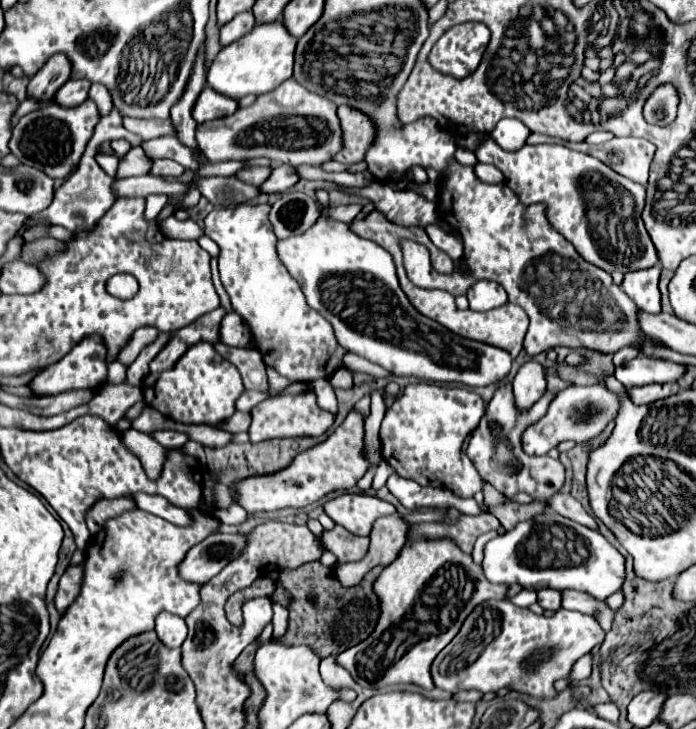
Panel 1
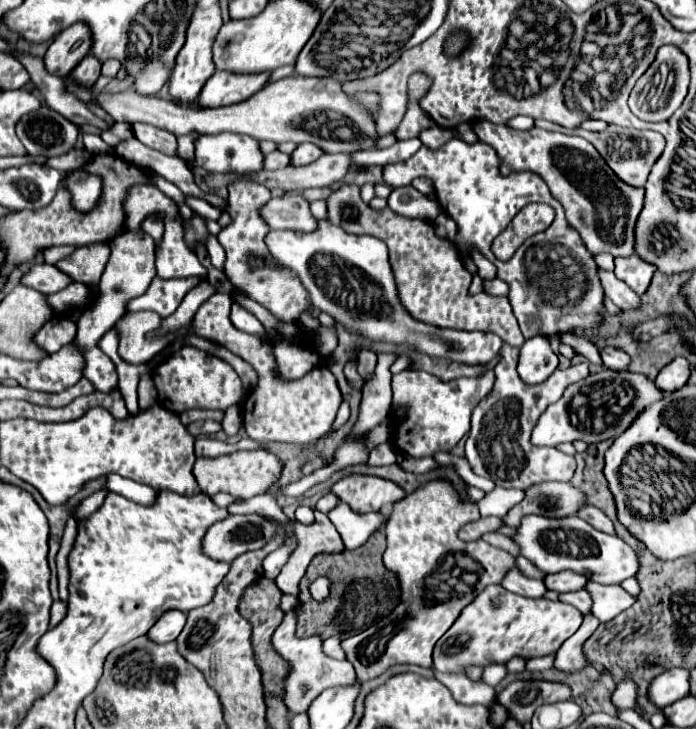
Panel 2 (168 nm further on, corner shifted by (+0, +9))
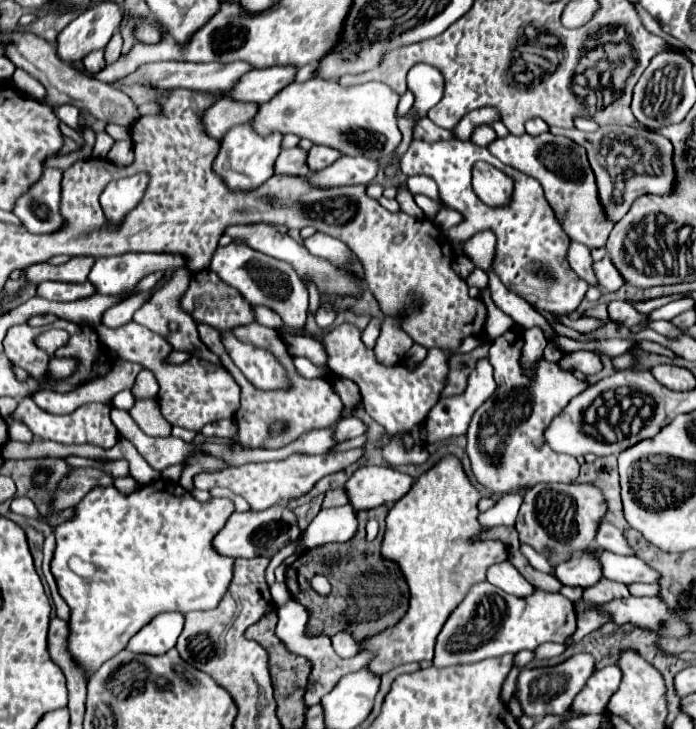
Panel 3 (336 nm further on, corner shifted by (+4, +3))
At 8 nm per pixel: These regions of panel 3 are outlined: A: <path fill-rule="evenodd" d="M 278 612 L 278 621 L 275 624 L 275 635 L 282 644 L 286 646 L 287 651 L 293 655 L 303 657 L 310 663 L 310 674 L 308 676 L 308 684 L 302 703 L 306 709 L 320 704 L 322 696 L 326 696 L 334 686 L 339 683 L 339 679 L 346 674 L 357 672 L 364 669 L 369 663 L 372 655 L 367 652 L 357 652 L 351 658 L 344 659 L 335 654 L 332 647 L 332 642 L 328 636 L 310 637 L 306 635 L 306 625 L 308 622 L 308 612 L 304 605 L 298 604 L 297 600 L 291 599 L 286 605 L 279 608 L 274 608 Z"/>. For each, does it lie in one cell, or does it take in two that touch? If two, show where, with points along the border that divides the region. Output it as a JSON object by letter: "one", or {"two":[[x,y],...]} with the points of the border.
{"A":"one"}

